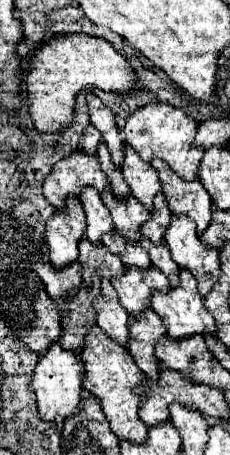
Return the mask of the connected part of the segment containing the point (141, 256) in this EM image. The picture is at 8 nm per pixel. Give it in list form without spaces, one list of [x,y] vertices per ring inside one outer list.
[[[113,232],[107,234],[107,236],[103,236],[101,242],[103,242],[103,246],[105,246],[107,250],[111,250],[111,254],[119,256],[121,262],[123,262],[127,268],[129,268],[129,266],[135,266],[135,268],[139,268],[139,270],[151,268],[149,254],[147,254],[139,244],[131,246],[129,242],[119,242],[119,238],[115,238]]]

